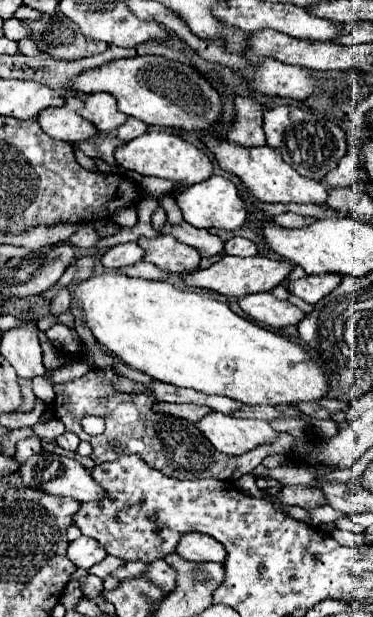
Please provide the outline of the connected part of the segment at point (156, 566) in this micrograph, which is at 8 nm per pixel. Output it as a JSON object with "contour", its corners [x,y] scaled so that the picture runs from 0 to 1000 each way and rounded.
{"contour":[[[440,908],[402,911],[397,917],[402,924],[391,924],[391,930],[375,930],[370,937],[391,937],[391,943],[413,943],[418,950],[434,950],[434,956],[445,956],[445,966],[450,966],[472,953],[466,921],[456,921]]]}

